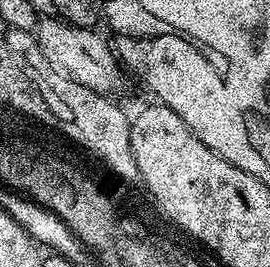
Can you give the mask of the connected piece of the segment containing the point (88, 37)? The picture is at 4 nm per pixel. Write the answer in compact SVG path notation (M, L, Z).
M43 17L36 26L36 36L40 43L40 51L64 75L76 79L88 91L96 91L100 95L113 98L126 85L127 74L124 66L111 42L106 41L94 29L81 29L75 25L67 25L65 21L55 17Z

